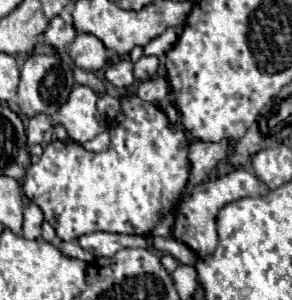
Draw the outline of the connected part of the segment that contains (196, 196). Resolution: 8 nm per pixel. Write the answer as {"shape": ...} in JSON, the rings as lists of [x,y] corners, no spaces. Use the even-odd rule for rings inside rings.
{"shape":[[[234,168],[228,174],[222,174],[218,178],[212,178],[208,182],[196,184],[186,200],[178,204],[176,220],[172,226],[172,238],[176,242],[186,244],[198,258],[208,258],[218,246],[218,234],[216,234],[216,214],[222,206],[246,198],[246,196],[260,196],[260,180],[246,172],[244,168]]]}

